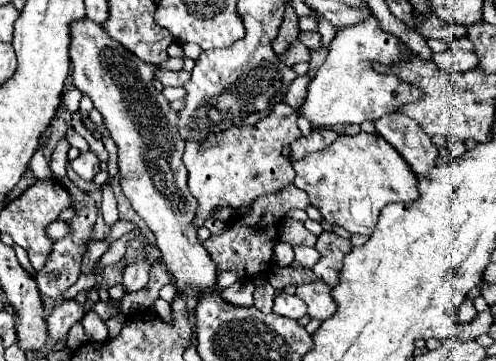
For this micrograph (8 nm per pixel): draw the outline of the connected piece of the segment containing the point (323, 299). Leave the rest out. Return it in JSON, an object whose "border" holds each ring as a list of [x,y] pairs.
{"border":[[[321,281],[299,285],[297,291],[295,291],[295,295],[305,301],[307,313],[313,319],[323,321],[323,319],[331,317],[337,311],[337,305],[333,303],[333,297],[331,297],[331,287],[327,287]]]}

